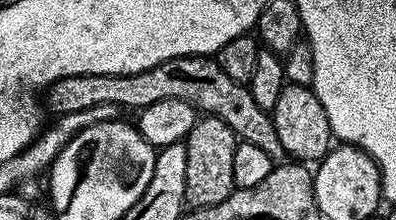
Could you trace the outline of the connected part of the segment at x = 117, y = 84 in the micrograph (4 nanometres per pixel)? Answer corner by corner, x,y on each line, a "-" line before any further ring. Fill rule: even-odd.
209,55
173,57
169,61
161,61
161,65
153,65
153,69
145,69
141,73
129,73
128,75
64,75
45,91
46,106
49,111
49,106
51,106
52,116
55,117
69,113
81,113
85,109
94,107
108,109
107,107
119,106
142,109
154,105
157,101
173,101
174,99
180,99
193,105
196,112
206,113
225,121
225,125
229,125
229,129
233,129
233,133
242,142
259,146
264,153
269,153
272,161
284,158
281,141
277,141
277,129
273,125
270,114
265,109
261,109
261,105
257,105
257,101
253,101
250,86
233,81
233,77
229,77
229,73
225,73
225,69
221,69
218,58

